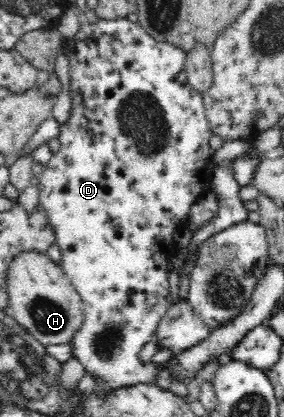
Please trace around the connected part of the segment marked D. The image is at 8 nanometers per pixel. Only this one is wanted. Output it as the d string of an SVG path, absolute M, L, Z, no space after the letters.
M127 17L120 19L98 19L94 24L90 24L84 19L78 33L72 37L72 53L70 54L69 65L71 68L71 90L73 91L73 108L71 108L70 118L60 127L59 141L60 147L45 165L45 170L37 177L39 203L45 211L47 219L55 233L55 242L61 251L59 266L70 277L75 291L81 297L83 303L83 322L79 330L69 342L71 345L71 359L79 361L85 369L85 374L90 375L96 381L96 389L93 393L104 399L109 393L128 386L138 384L156 385L157 379L162 372L174 375L172 359L165 363L155 363L152 359L146 362L139 359L141 348L147 343L155 340L158 324L169 307L173 305L173 300L169 295L169 282L167 281L167 264L171 256L177 253L173 238L175 232L181 225L181 220L188 217L191 206L199 198L213 189L212 169L209 168L209 156L213 149L209 144L212 134L208 120L206 119L205 102L199 91L193 89L187 83L185 74L186 52L169 42L161 42L153 38L139 24L131 22Z

